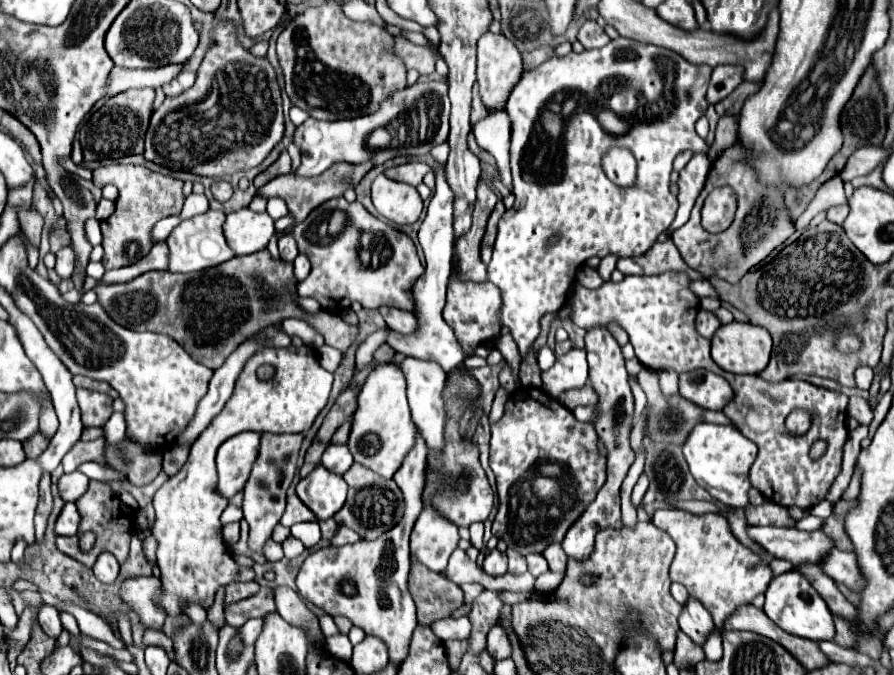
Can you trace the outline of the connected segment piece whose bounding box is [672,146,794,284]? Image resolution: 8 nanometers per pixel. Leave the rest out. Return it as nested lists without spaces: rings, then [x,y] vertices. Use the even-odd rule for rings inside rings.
[[[732,146],[722,152],[722,158],[718,158],[708,172],[706,186],[700,192],[688,222],[682,228],[672,232],[672,242],[676,244],[676,248],[684,256],[684,262],[690,268],[698,270],[706,278],[714,274],[722,280],[728,280],[730,284],[738,284],[738,280],[742,280],[742,276],[752,266],[762,262],[774,248],[778,248],[794,232],[794,226],[786,214],[782,190],[766,188],[758,184],[754,170],[744,164],[744,158],[746,158],[746,152],[742,152],[740,146]],[[720,186],[730,186],[736,192],[738,212],[728,230],[720,234],[710,234],[701,226],[702,202],[714,188],[720,188]]]

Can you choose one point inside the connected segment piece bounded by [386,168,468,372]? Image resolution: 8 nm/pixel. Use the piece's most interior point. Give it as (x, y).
(435, 340)

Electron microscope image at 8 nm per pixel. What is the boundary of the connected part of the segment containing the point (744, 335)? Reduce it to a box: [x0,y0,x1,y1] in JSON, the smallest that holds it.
[712,322,772,374]

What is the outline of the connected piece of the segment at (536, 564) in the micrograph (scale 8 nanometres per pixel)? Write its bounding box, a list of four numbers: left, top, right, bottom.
[526,554,548,576]

